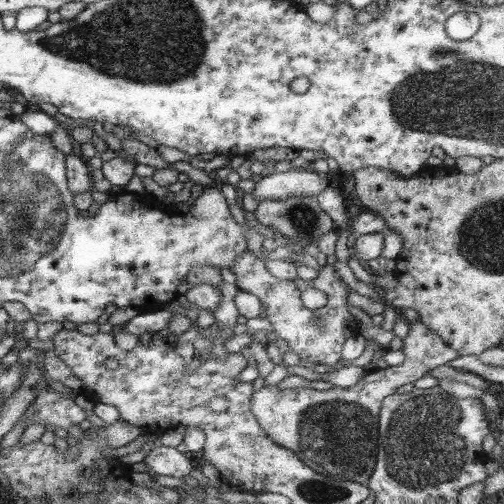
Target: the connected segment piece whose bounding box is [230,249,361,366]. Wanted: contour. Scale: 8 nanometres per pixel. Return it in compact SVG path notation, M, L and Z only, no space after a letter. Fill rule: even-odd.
M247 249L237 256L230 265L230 272L237 280L239 290L255 294L268 307L267 318L277 336L283 338L292 352L301 359L319 364L338 366L342 364L341 350L347 338L359 332L361 323L352 316L348 309L348 288L337 274L334 267L326 265L319 271L318 277L312 280L297 278L285 280L275 278L265 268L264 260L258 259ZM309 286L321 290L328 296L328 304L316 310L304 306L301 294Z

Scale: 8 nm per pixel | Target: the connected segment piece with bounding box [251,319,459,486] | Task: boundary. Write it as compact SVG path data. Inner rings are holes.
M421 319L408 323L408 334L402 339L405 361L398 366L368 368L366 374L348 388L281 390L277 385L265 385L256 391L251 396L251 412L265 432L265 439L291 450L303 464L322 475L368 486L379 451L378 417L382 401L396 393L400 386L428 375L433 368L447 365L459 356Z

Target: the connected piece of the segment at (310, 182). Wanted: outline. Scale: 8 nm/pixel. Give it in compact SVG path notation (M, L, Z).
M290 169L287 172L274 171L255 184L252 194L259 200L285 199L294 195L316 197L329 182L318 172L309 169Z

